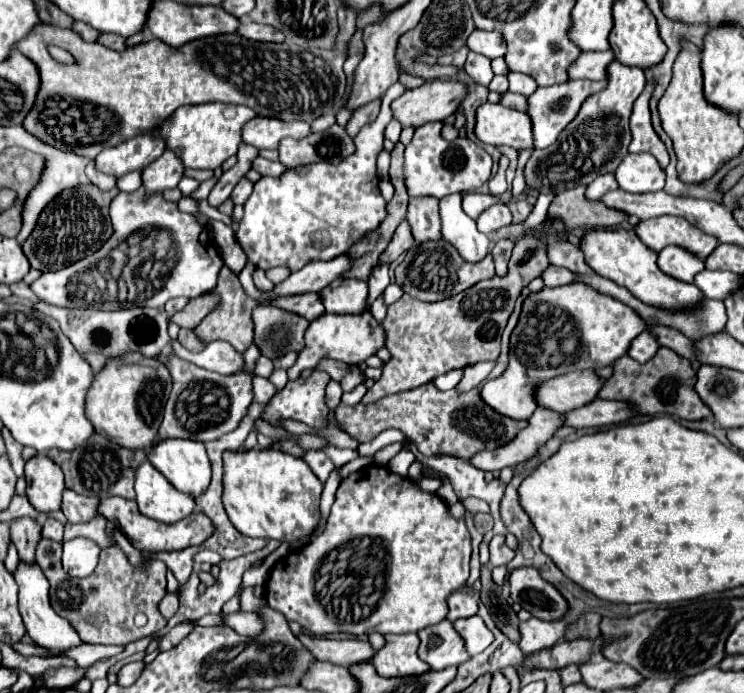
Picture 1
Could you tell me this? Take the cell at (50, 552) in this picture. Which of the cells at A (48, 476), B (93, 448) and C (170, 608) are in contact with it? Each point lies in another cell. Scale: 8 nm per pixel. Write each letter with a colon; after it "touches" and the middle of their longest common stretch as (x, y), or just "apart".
A: apart
B: apart
C: touches (159, 609)

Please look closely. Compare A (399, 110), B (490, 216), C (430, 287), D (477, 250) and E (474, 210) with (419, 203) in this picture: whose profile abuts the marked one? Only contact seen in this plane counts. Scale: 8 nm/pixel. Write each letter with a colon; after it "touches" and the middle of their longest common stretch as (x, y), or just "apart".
A: apart
B: apart
C: touches (428, 239)
D: touches (440, 219)
E: apart

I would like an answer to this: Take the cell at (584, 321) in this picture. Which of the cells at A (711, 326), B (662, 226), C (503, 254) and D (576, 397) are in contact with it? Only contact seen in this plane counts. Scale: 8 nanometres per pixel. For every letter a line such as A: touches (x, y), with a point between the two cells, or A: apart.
A: touches (637, 313)
B: apart
C: apart
D: touches (556, 376)

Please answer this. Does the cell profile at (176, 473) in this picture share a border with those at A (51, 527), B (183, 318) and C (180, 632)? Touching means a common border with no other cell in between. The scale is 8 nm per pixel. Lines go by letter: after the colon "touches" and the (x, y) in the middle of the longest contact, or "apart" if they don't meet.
A: apart
B: apart
C: apart

